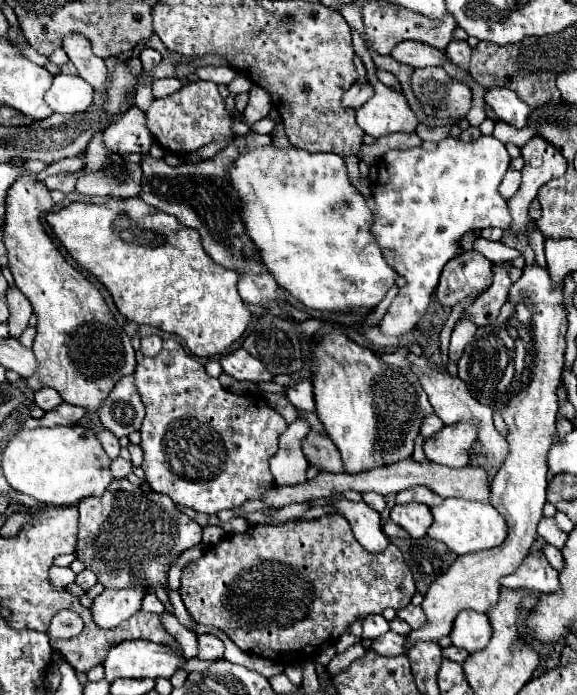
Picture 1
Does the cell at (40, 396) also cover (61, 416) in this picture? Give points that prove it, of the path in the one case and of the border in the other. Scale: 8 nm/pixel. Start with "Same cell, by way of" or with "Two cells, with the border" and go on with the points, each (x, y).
Two cells, with the border (45, 413), (51, 412), (52, 410), (54, 410), (54, 408), (57, 408), (60, 404), (62, 404), (63, 401)

